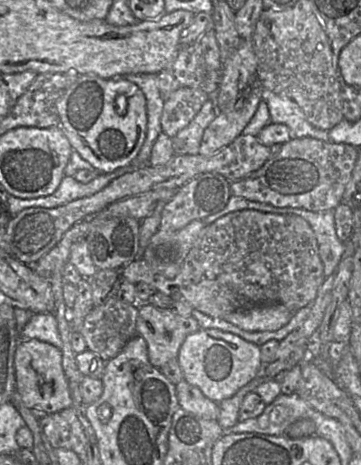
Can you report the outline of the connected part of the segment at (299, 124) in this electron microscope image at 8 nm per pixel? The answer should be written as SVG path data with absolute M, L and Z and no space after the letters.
M263 88L261 100L268 106L271 122L286 125L290 130L291 138L311 137L331 142L328 131L312 126L292 99Z

